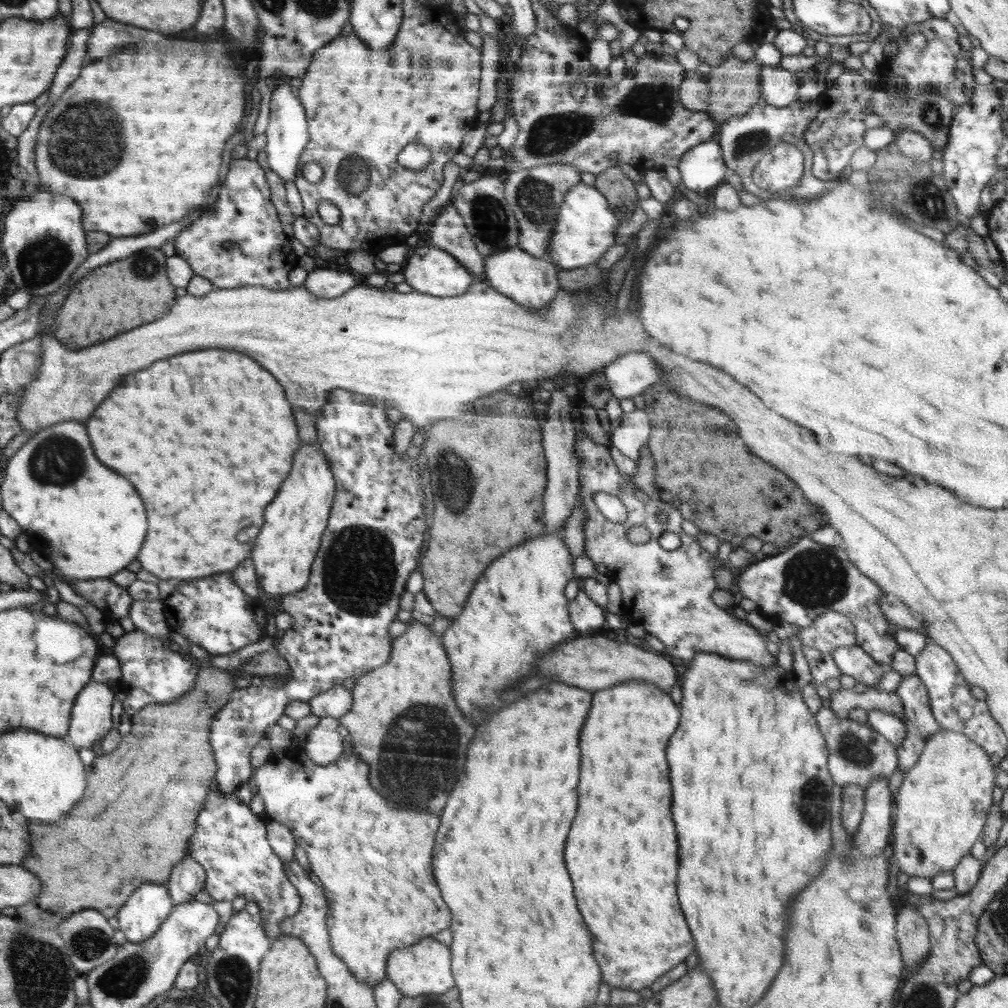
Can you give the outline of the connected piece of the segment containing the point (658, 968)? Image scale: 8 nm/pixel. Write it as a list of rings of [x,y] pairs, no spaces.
[[[629,680],[594,692],[580,732],[582,810],[578,810],[568,842],[566,868],[574,882],[578,910],[592,932],[592,950],[602,970],[602,982],[612,989],[638,992],[649,988],[668,970],[684,962],[694,940],[676,896],[678,838],[672,822],[672,788],[666,764],[666,746],[678,728],[681,710],[669,694],[645,680]]]

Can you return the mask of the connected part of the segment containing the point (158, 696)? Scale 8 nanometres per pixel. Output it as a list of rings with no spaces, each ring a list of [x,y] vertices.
[[[137,628],[116,638],[114,656],[120,662],[120,686],[127,692],[124,712],[133,715],[150,704],[174,702],[195,688],[199,668],[185,658],[183,652],[170,651],[170,641],[169,638],[152,638]]]

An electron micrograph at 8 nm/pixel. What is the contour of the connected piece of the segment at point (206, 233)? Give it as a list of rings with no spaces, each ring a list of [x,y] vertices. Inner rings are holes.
[[[242,152],[234,154],[232,164],[222,183],[216,203],[208,205],[206,212],[198,217],[188,228],[185,228],[173,240],[178,256],[181,256],[193,269],[196,275],[210,279],[216,288],[240,288],[248,285],[260,285],[268,290],[286,290],[290,287],[289,274],[298,266],[298,257],[288,244],[286,234],[282,232],[278,214],[270,204],[270,190],[264,180],[264,170],[249,160]],[[225,242],[233,242],[236,247],[223,249]]]

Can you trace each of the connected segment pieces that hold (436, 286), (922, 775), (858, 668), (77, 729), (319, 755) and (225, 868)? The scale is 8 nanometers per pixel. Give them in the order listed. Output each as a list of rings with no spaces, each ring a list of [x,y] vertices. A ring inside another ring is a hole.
[[[434,245],[414,247],[402,266],[399,276],[406,281],[414,291],[438,296],[460,296],[466,293],[477,280],[473,272],[448,251]]]
[[[939,728],[925,742],[918,762],[905,772],[894,800],[896,820],[889,851],[894,869],[932,879],[970,855],[992,807],[995,782],[996,766],[982,746],[961,732]]]
[[[857,645],[841,646],[831,653],[833,662],[843,675],[848,675],[866,686],[878,684],[887,669]]]
[[[91,682],[82,689],[82,698],[74,701],[72,720],[66,740],[75,748],[92,749],[94,742],[106,736],[112,726],[110,708],[114,702],[114,692],[106,684]]]
[[[325,716],[320,717],[318,725],[310,731],[303,749],[308,758],[319,765],[327,765],[344,754],[343,741],[339,719]]]
[[[212,788],[208,794],[208,800],[204,802],[204,809],[197,818],[196,832],[189,838],[189,848],[186,854],[195,858],[205,870],[206,882],[203,889],[210,894],[215,901],[229,900],[232,902],[238,896],[244,896],[247,902],[254,902],[261,910],[264,918],[265,933],[271,939],[286,935],[281,931],[280,924],[285,918],[294,917],[301,908],[304,900],[297,887],[286,878],[282,872],[282,859],[276,856],[267,839],[267,828],[260,817],[250,812],[249,804],[240,802],[234,793],[221,793]]]

